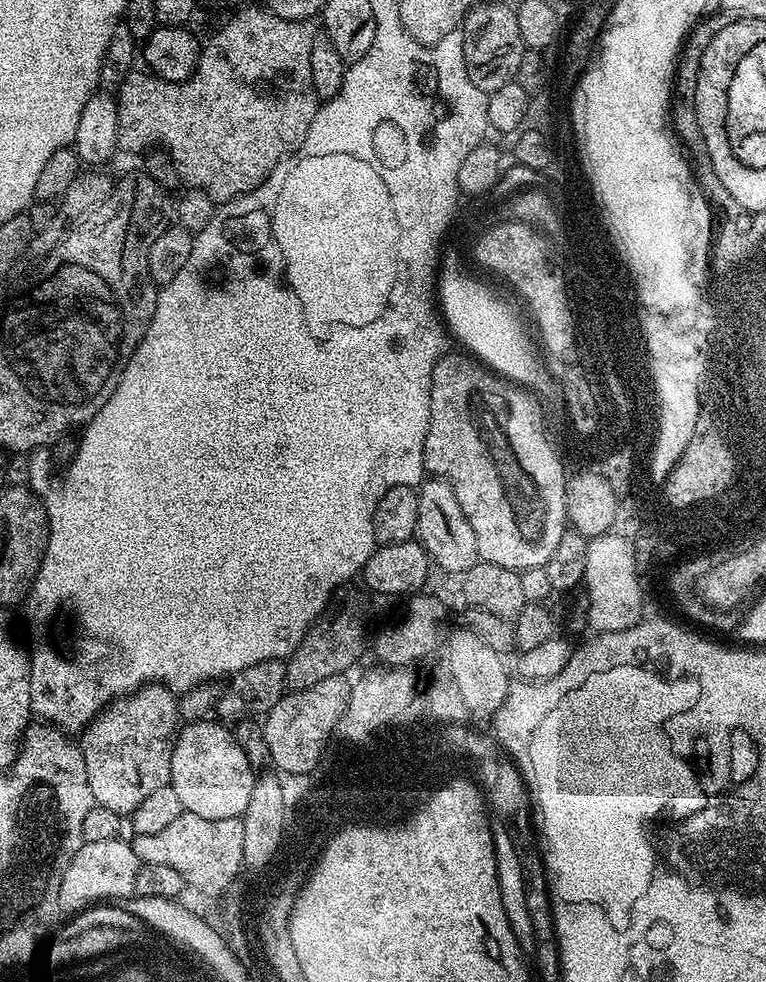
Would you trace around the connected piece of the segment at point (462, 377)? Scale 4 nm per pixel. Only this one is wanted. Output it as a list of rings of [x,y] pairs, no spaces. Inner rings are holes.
[[[463,351],[451,352],[441,356],[432,371],[430,414],[424,443],[425,469],[433,477],[447,481],[453,488],[462,514],[473,527],[479,559],[483,563],[517,570],[543,568],[550,562],[550,554],[554,554],[559,539],[569,527],[566,510],[568,486],[560,488],[560,470],[566,464],[556,461],[544,437],[540,435],[540,415],[532,408],[532,400],[527,400],[528,393],[520,398],[519,393],[511,390],[508,380],[497,375],[487,364],[481,363],[476,356]],[[476,388],[494,388],[494,392],[498,392],[498,402],[508,402],[508,406],[512,408],[512,430],[516,432],[508,434],[504,420],[468,420],[468,416],[464,414],[466,396]],[[526,420],[538,420],[538,426],[526,426]],[[514,436],[518,436],[520,440],[514,442]]]

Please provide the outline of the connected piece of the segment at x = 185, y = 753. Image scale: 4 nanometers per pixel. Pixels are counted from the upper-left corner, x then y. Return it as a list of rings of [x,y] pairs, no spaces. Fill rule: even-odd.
[[[205,718],[185,723],[179,729],[174,743],[170,749],[168,761],[170,770],[168,778],[174,794],[182,801],[184,811],[190,814],[198,814],[198,818],[217,820],[218,818],[240,818],[244,815],[248,804],[250,804],[251,791],[257,780],[257,773],[252,773],[252,764],[244,753],[244,748],[232,737],[232,732],[227,723],[216,718]]]

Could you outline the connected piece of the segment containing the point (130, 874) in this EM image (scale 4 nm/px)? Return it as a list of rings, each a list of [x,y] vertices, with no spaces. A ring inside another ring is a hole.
[[[127,839],[84,843],[62,874],[62,886],[58,890],[61,913],[80,913],[97,902],[120,902],[131,897],[136,890],[136,875],[141,863]]]

